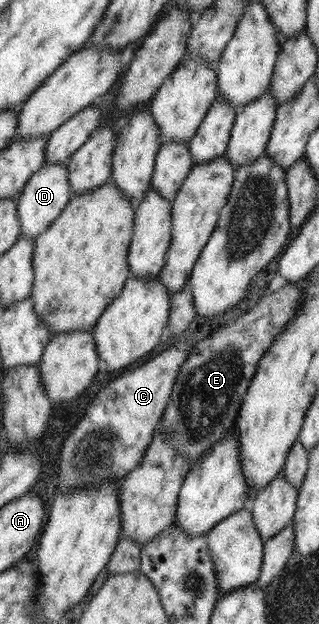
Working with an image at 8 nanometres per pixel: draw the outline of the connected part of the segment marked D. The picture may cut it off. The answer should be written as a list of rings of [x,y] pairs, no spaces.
[[[45,163],[24,185],[18,194],[18,220],[21,236],[38,236],[42,234],[56,217],[60,216],[72,197],[68,181],[68,166],[64,163]]]

